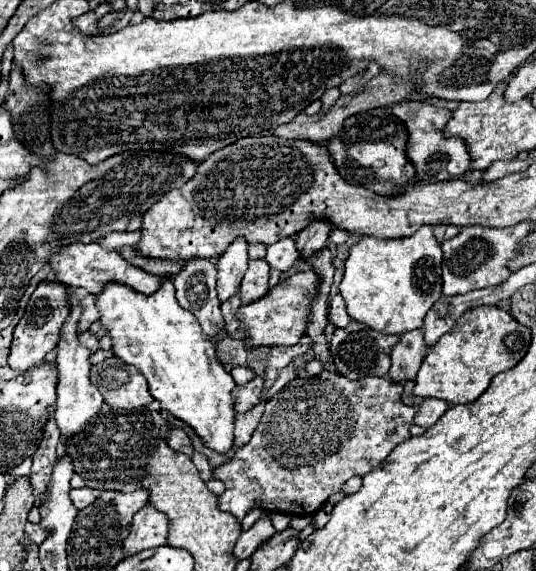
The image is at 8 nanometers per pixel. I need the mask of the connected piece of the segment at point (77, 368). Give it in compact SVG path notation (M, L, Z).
M73 290L69 292L71 296L71 314L65 320L63 326L63 334L61 334L61 342L57 344L57 370L59 370L59 382L57 382L57 412L55 412L55 420L57 426L61 430L63 442L69 442L77 432L81 432L87 422L101 410L103 406L103 398L99 394L99 390L89 382L89 356L91 352L77 342L77 322L81 316L81 306L79 300L75 298Z

